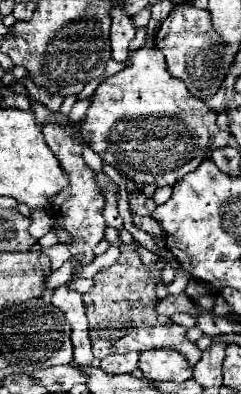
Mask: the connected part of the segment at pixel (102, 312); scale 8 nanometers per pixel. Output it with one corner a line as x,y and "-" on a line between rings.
121,246
121,256
117,264
109,270
103,270
95,276
95,288
83,296
85,312
89,318
91,344
95,358
103,360
111,352
129,352
129,350
147,350
147,348
177,348
191,366
201,360
201,350
197,344
185,340
185,328
173,324
167,316
157,316
153,312
155,296
155,276
161,276
163,260
157,268
141,264
139,256
131,246

